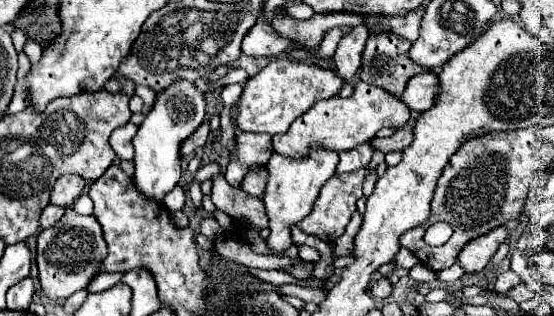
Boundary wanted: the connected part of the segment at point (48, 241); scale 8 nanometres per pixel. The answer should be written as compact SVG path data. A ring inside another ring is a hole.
M67 208L65 216L37 236L37 266L41 290L51 300L65 300L77 290L85 290L97 276L97 266L105 258L107 246L103 240L101 224L95 216L81 216Z

